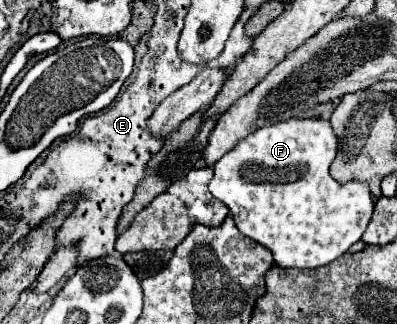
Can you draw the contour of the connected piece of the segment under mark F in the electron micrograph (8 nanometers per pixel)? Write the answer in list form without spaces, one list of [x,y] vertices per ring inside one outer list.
[[[292,117],[260,127],[252,135],[244,137],[244,141],[240,141],[236,147],[232,147],[214,165],[214,177],[208,187],[210,193],[230,209],[240,233],[272,251],[276,265],[316,269],[320,265],[332,263],[344,255],[350,245],[360,241],[372,217],[372,209],[368,209],[366,183],[348,181],[342,185],[330,177],[328,169],[336,153],[338,139],[328,119]]]

